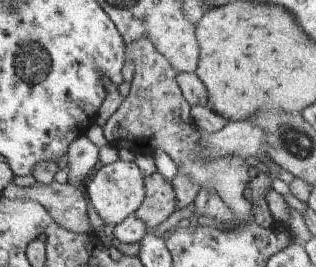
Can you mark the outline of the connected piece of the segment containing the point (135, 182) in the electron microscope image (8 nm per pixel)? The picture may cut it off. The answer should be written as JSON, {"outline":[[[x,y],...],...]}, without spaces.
{"outline":[[[119,159],[113,164],[98,167],[98,172],[94,174],[94,178],[88,184],[86,195],[105,225],[118,225],[128,216],[135,215],[136,210],[140,209],[140,204],[144,202],[144,177],[142,177],[135,162],[124,162],[124,160]]]}

